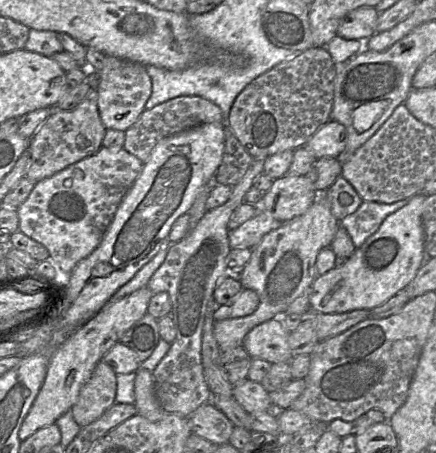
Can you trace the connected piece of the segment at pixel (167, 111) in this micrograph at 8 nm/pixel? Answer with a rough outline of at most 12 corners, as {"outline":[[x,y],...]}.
{"outline":[[199,96],[145,109],[123,148],[145,164],[161,140],[206,123],[225,123]]}

